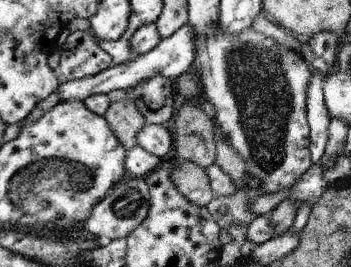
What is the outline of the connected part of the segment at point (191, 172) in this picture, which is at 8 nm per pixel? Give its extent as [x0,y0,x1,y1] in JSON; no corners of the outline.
[173,160,214,207]

